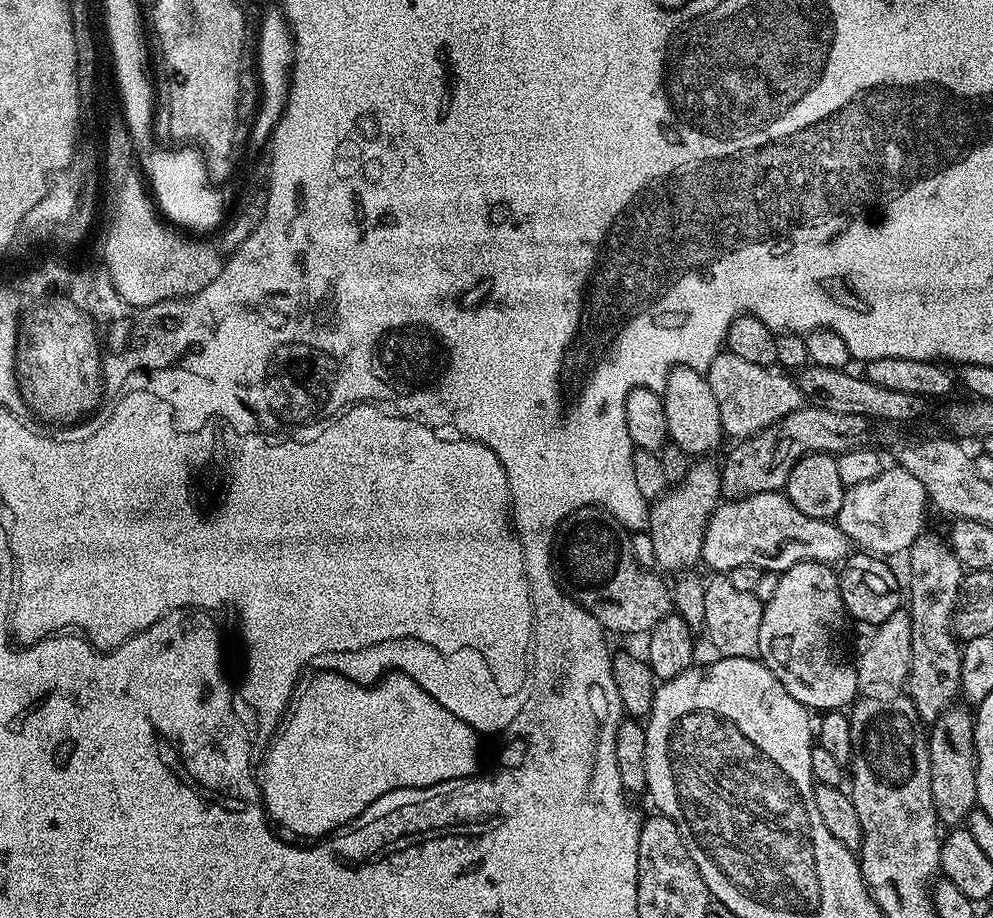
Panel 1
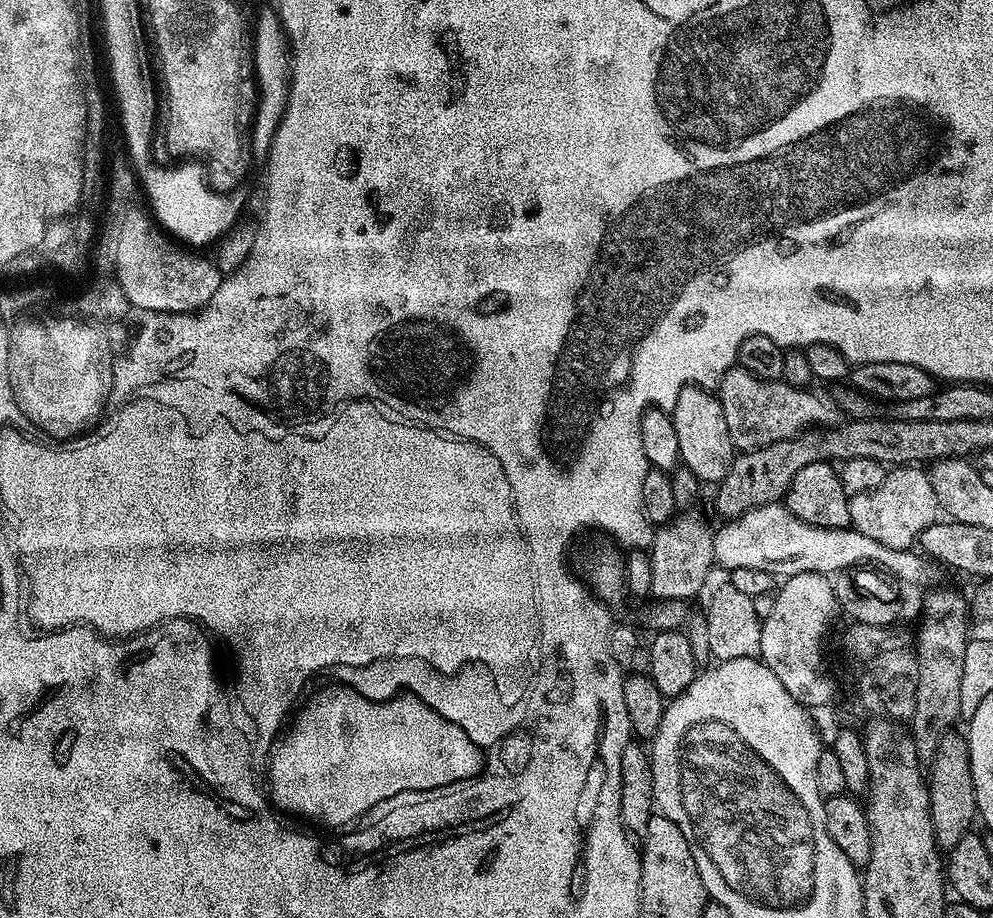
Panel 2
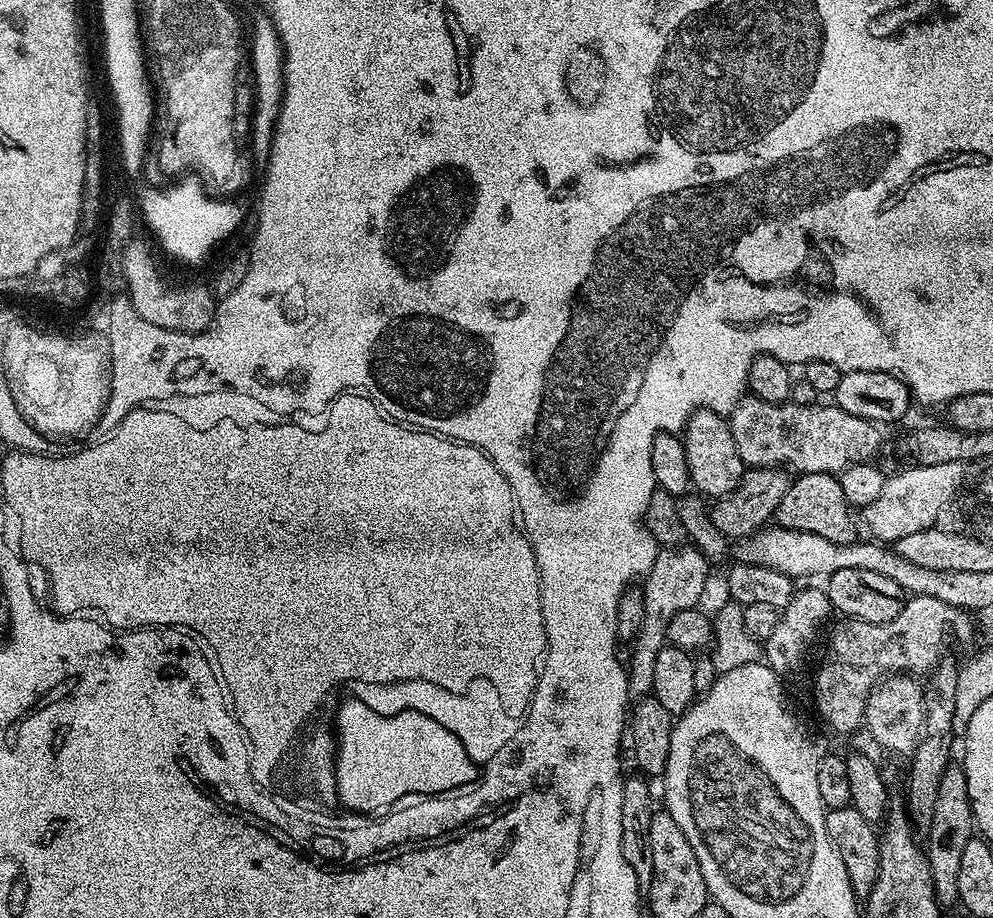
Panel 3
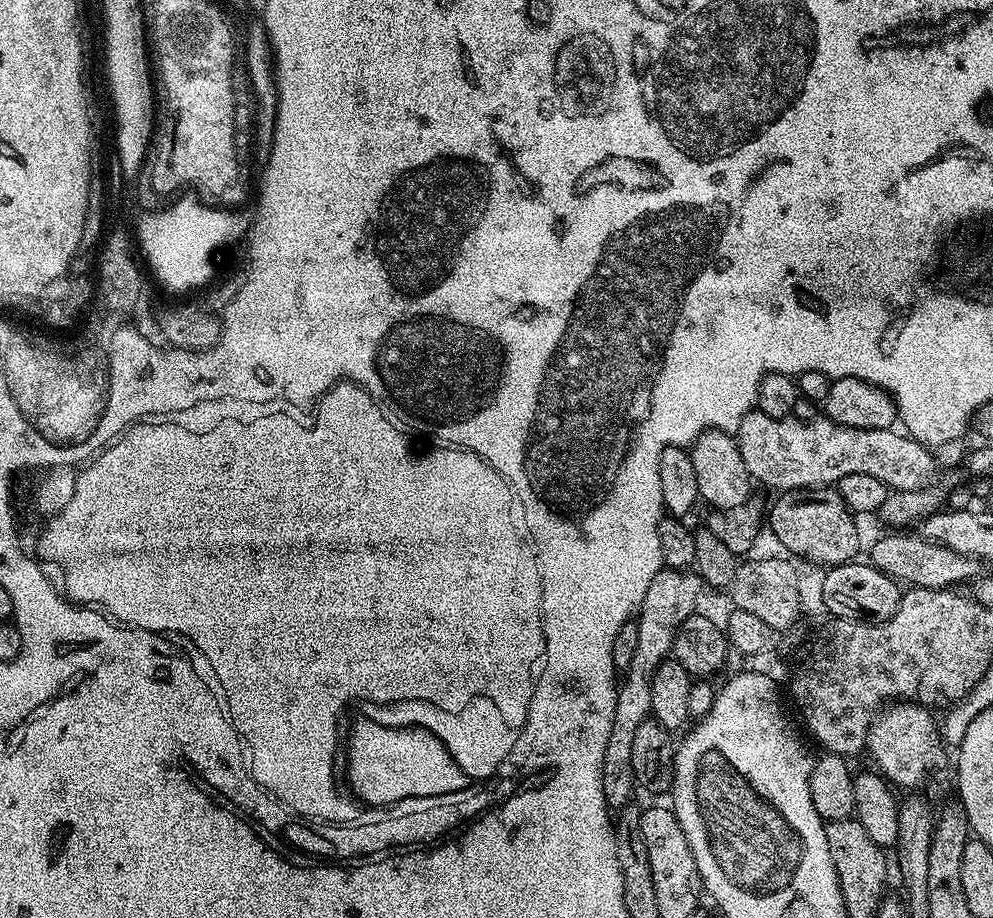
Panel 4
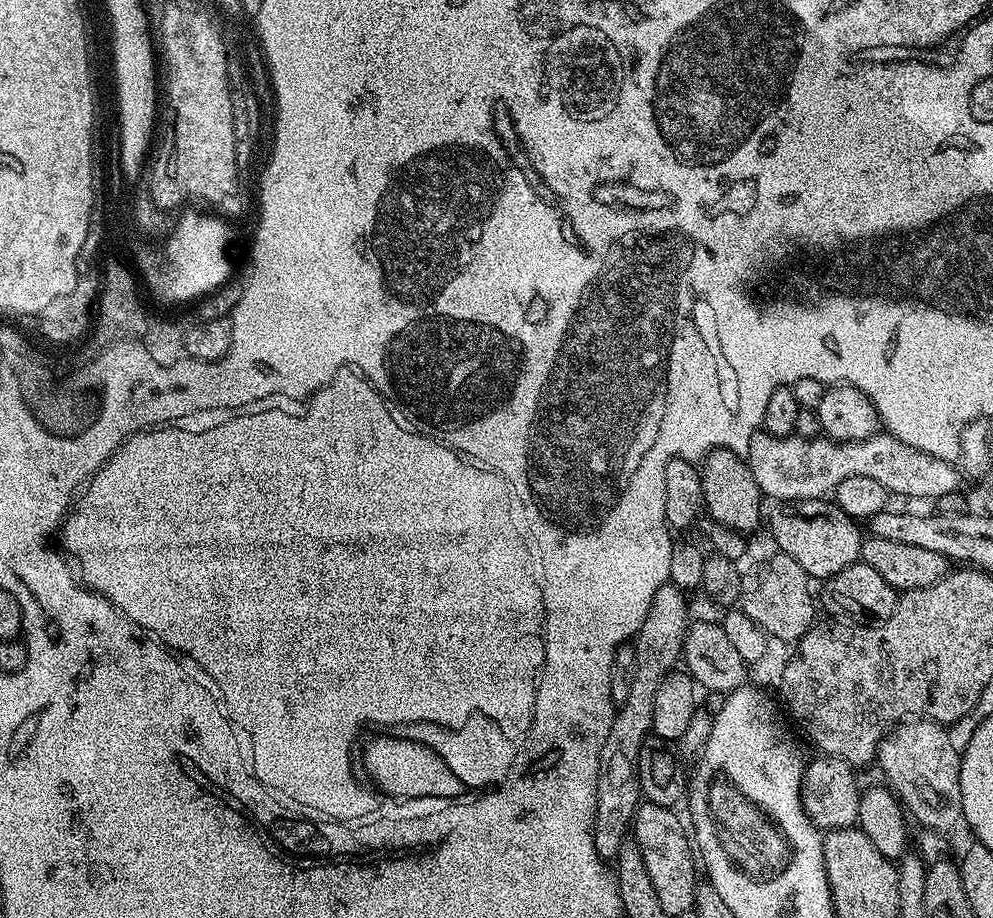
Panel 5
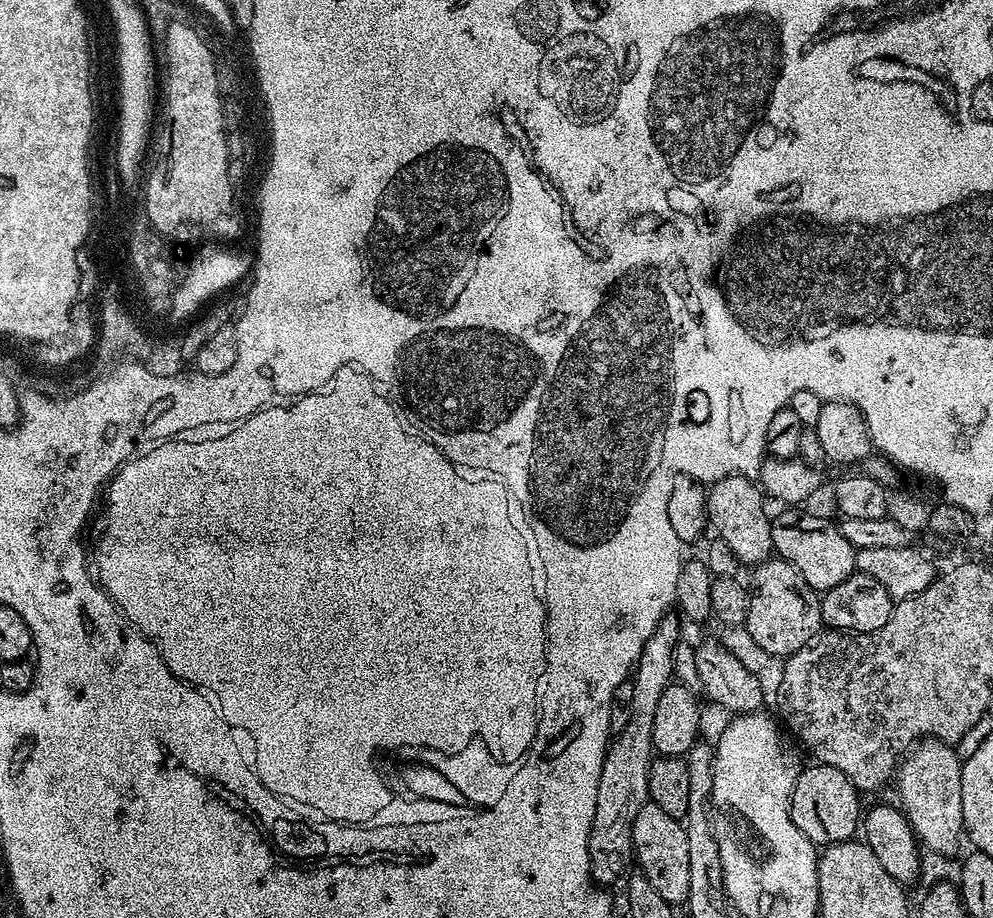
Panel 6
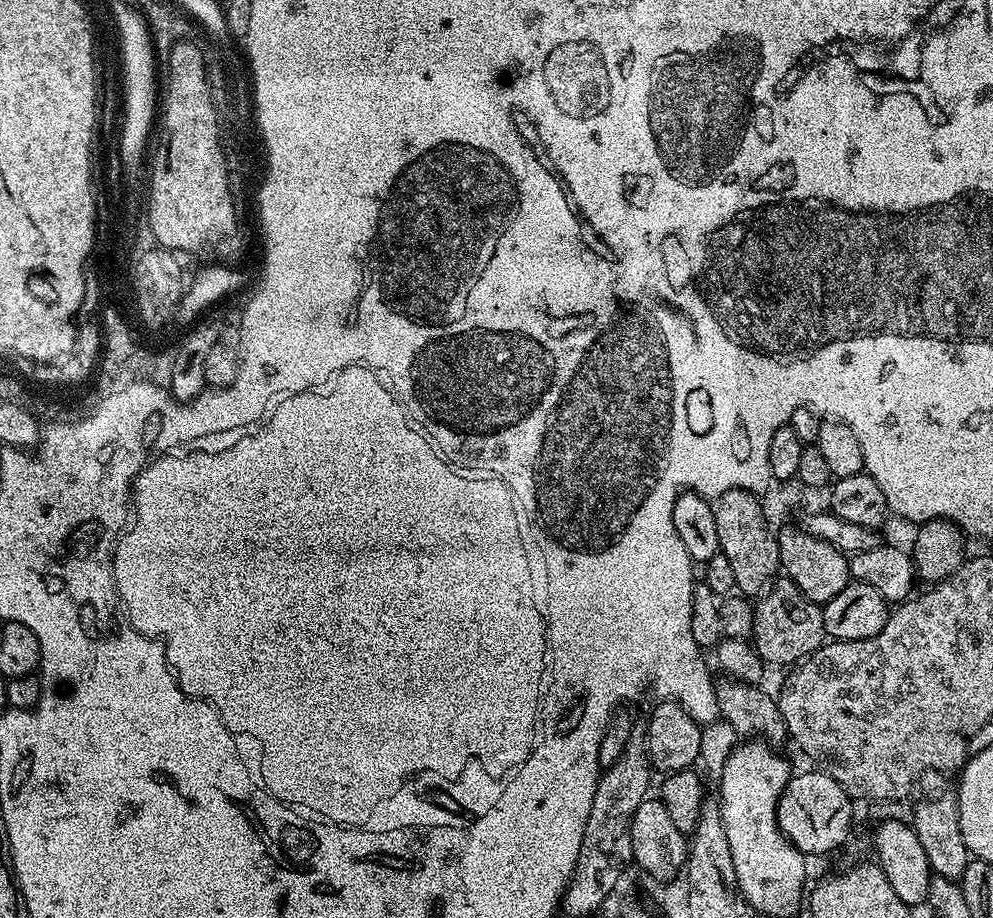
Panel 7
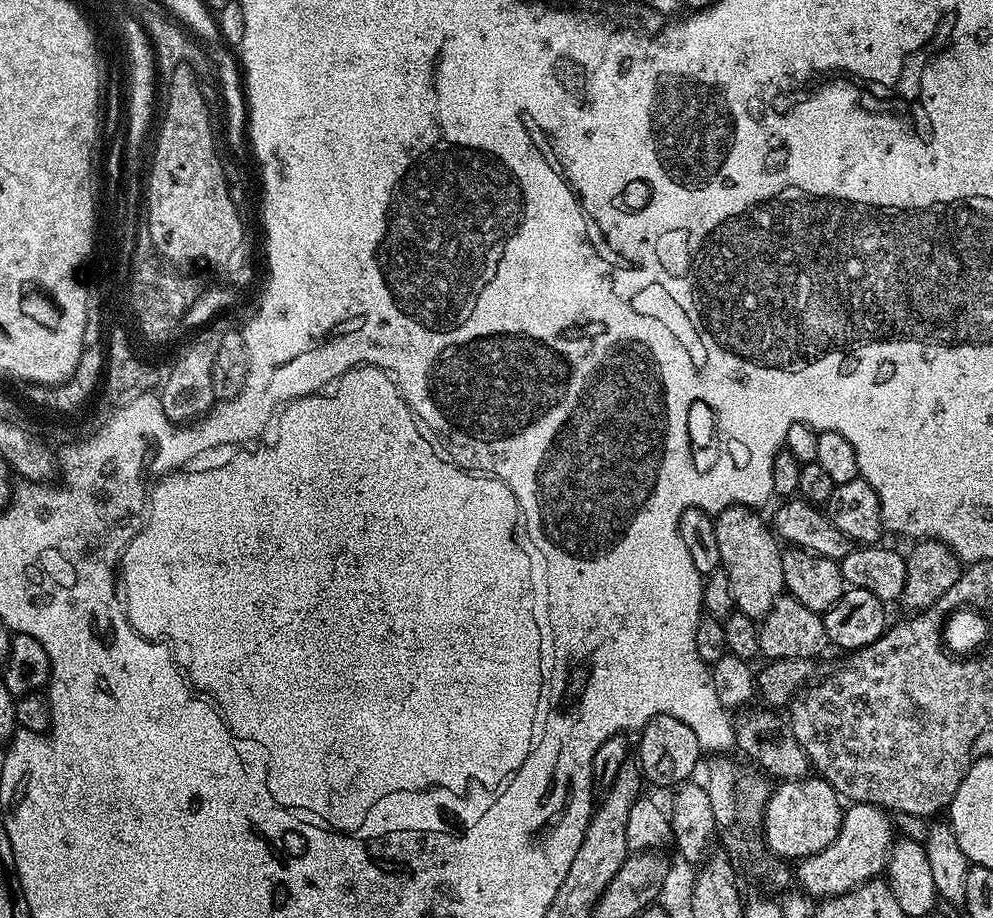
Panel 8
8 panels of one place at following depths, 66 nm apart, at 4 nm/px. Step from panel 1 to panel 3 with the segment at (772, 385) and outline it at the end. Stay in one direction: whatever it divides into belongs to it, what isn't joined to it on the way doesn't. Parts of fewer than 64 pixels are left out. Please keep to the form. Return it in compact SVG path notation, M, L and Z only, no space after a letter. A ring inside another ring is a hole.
M744 394L732 407L727 422L734 434L734 446L738 446L738 454L748 468L785 468L796 474L838 474L852 464L875 461L884 440L881 429L871 420L854 418L854 414L846 414L832 402L771 404Z

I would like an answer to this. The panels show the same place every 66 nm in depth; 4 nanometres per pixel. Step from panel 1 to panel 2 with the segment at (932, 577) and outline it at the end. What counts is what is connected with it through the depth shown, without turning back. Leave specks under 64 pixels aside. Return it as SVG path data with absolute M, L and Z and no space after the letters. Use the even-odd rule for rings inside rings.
M933 587L928 597L924 600L924 621L920 624L920 633L916 636L916 648L914 655L918 664L917 694L914 698L913 714L910 719L910 735L913 742L916 743L916 749L920 755L921 761L931 761L932 755L938 750L938 742L953 727L956 719L961 719L960 701L961 701L961 683L962 668L965 665L966 648L970 639L968 633L968 616L970 620L970 604L967 599L964 600L952 588Z

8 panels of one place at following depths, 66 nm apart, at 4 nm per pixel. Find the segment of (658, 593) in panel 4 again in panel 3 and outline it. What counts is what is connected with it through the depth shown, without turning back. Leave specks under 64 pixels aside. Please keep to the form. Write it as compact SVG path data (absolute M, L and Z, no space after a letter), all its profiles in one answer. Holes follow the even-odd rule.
M677 546L657 551L654 566L650 566L648 575L642 580L645 620L642 622L639 635L631 641L632 665L629 663L626 668L628 691L633 697L641 698L651 693L654 682L654 658L658 658L658 650L666 646L670 618L701 603L700 595L708 584L708 568L709 560L696 547Z

